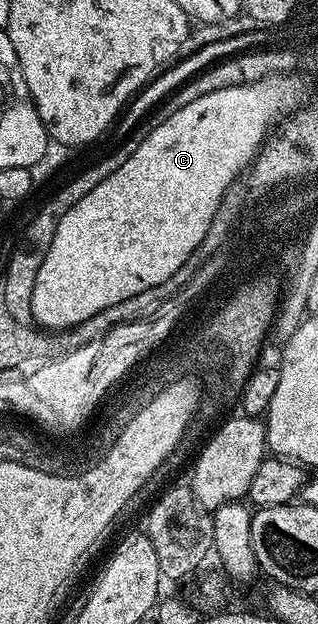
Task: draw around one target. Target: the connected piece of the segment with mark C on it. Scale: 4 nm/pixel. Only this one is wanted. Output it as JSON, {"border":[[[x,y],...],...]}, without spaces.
{"border":[[[262,82],[257,85],[239,84],[236,87],[206,94],[205,97],[198,98],[191,105],[185,106],[185,109],[177,109],[177,113],[173,113],[173,117],[160,118],[158,130],[154,131],[147,142],[140,146],[134,158],[122,170],[117,171],[111,167],[103,175],[101,185],[97,185],[97,189],[92,189],[90,193],[85,193],[85,197],[81,197],[81,201],[77,201],[77,205],[73,205],[69,209],[69,213],[65,213],[65,217],[61,217],[61,221],[57,225],[57,233],[53,233],[53,245],[49,245],[49,253],[45,253],[45,261],[41,261],[41,269],[37,269],[37,281],[33,285],[33,297],[31,298],[32,320],[35,323],[39,321],[62,325],[69,323],[74,328],[78,323],[89,321],[93,317],[93,311],[101,313],[103,310],[109,309],[110,306],[125,301],[126,298],[142,293],[145,289],[151,289],[151,283],[163,282],[170,278],[188,258],[194,256],[195,250],[203,244],[205,237],[203,231],[207,226],[207,219],[214,217],[214,207],[218,202],[220,191],[223,191],[223,187],[227,186],[232,172],[243,173],[247,171],[249,164],[261,148],[259,137],[263,133],[263,128],[267,125],[268,120],[280,118],[284,102],[284,99],[279,97],[279,90],[273,89],[272,85],[265,85]]]}

